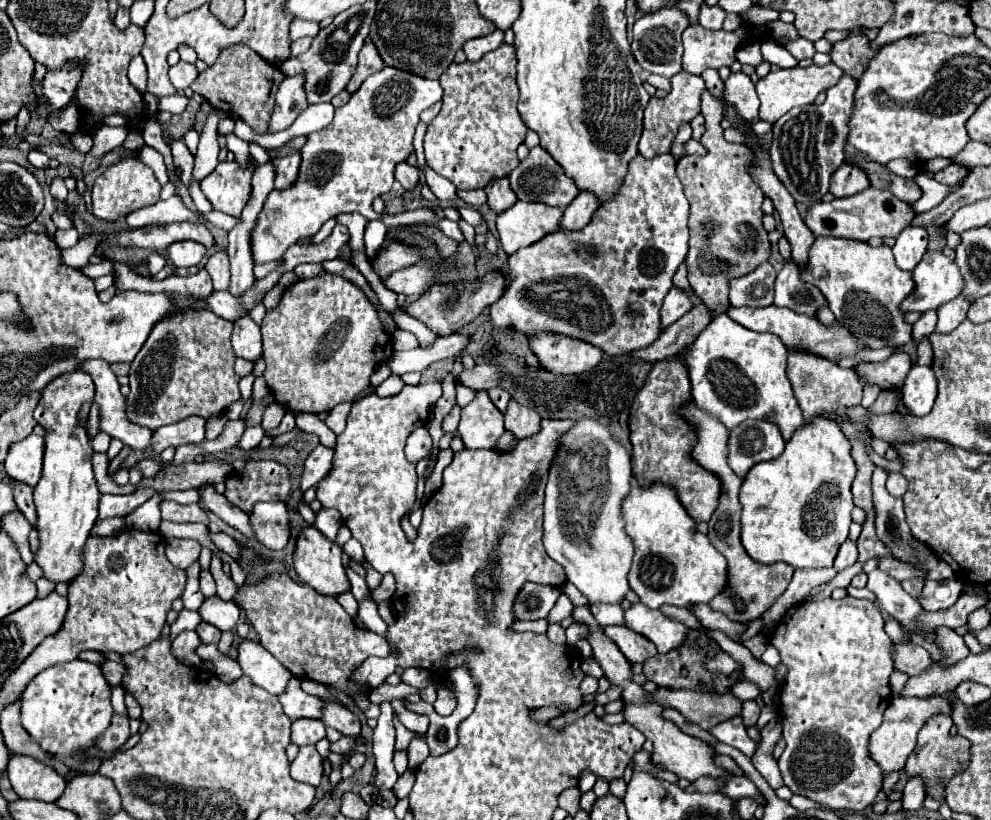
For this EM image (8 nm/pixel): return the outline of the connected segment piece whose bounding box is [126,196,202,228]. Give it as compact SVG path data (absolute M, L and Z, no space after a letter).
M172 196L168 200L160 200L156 202L154 206L148 206L148 208L142 208L142 210L134 210L126 216L126 224L129 228L142 228L144 224L168 224L168 222L180 222L180 220L198 220L202 222L196 214L192 214L178 196Z

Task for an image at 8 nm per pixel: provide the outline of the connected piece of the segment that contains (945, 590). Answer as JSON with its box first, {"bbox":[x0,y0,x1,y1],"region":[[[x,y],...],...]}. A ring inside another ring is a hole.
{"bbox":[920,576,962,610],"region":[[[952,576],[948,580],[926,580],[920,594],[920,604],[924,610],[944,610],[950,608],[962,590],[960,578]]]}

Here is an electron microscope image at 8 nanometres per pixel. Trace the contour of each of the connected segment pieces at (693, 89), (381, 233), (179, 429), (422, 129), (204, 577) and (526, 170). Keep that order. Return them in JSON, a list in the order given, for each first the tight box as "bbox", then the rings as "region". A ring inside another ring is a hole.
[{"bbox":[638,72,704,158],"region":[[[680,72],[672,78],[672,90],[666,98],[650,98],[646,110],[644,110],[644,132],[638,144],[638,152],[644,158],[652,158],[664,152],[670,152],[672,140],[678,134],[680,124],[694,120],[696,114],[700,114],[700,102],[702,102],[702,94],[704,94],[704,80],[702,76],[692,76],[688,72]]]},{"bbox":[364,220,388,256],"region":[[[378,220],[368,222],[368,226],[366,226],[366,236],[364,236],[366,254],[368,254],[368,256],[374,256],[374,254],[380,250],[380,246],[382,246],[382,242],[384,242],[384,238],[386,238],[386,232],[388,232],[388,228],[386,228],[382,222],[378,222]]]},{"bbox":[156,416,206,452],"region":[[[188,416],[180,422],[168,424],[156,430],[156,452],[166,450],[168,446],[180,446],[188,442],[200,444],[204,440],[206,420],[202,416]]]},{"bbox":[413,121,427,169],"region":[[[420,121],[416,127],[413,139],[413,145],[417,156],[417,165],[420,169],[424,169],[424,167],[426,166],[426,160],[423,149],[423,140],[426,130],[427,125]]]},{"bbox":[200,570,216,598],"region":[[[208,570],[200,572],[200,590],[202,590],[204,598],[216,596],[216,582],[214,582],[214,578],[212,578],[212,574]]]},{"bbox":[510,146,578,208],"region":[[[536,146],[530,150],[528,158],[522,160],[510,174],[510,186],[516,192],[516,196],[524,202],[544,202],[548,206],[558,206],[558,208],[566,208],[576,196],[578,196],[578,188],[576,182],[566,176],[564,168],[560,168],[560,164],[548,154],[546,148]]]}]

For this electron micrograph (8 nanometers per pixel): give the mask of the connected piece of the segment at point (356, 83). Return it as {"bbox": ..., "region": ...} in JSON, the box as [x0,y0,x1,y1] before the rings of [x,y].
{"bbox":[348,40,384,92],"region":[[[366,40],[360,54],[358,54],[358,68],[356,68],[356,76],[352,76],[352,80],[348,82],[348,92],[356,92],[360,88],[360,84],[370,76],[370,74],[376,74],[384,68],[384,60],[380,58],[376,46]]]}

